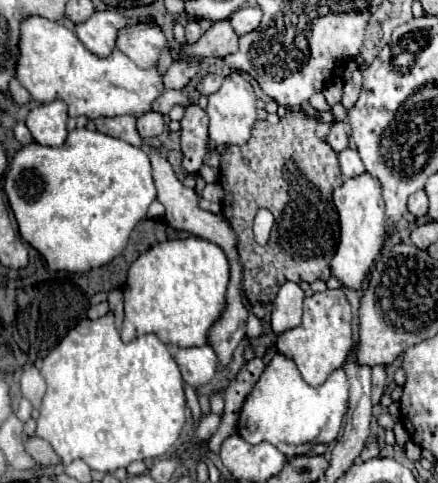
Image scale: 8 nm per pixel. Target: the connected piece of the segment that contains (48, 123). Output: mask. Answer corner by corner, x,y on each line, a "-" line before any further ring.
52,101
32,109
26,119
26,125
32,131
36,143
48,147
60,147
68,137
66,121
68,113
64,101

